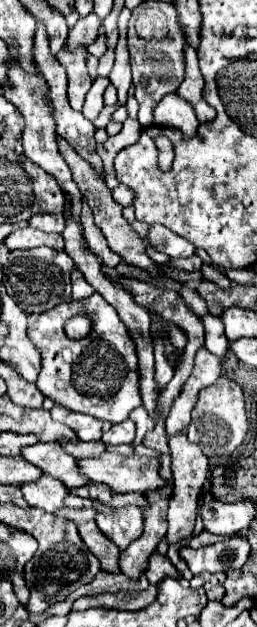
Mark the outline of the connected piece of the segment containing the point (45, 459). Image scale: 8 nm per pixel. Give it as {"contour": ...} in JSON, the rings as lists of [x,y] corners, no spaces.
{"contour":[[[38,441],[36,445],[22,449],[22,457],[32,465],[40,467],[46,475],[64,481],[70,489],[88,485],[88,477],[80,473],[80,467],[76,467],[76,459],[68,455],[58,441]]]}

